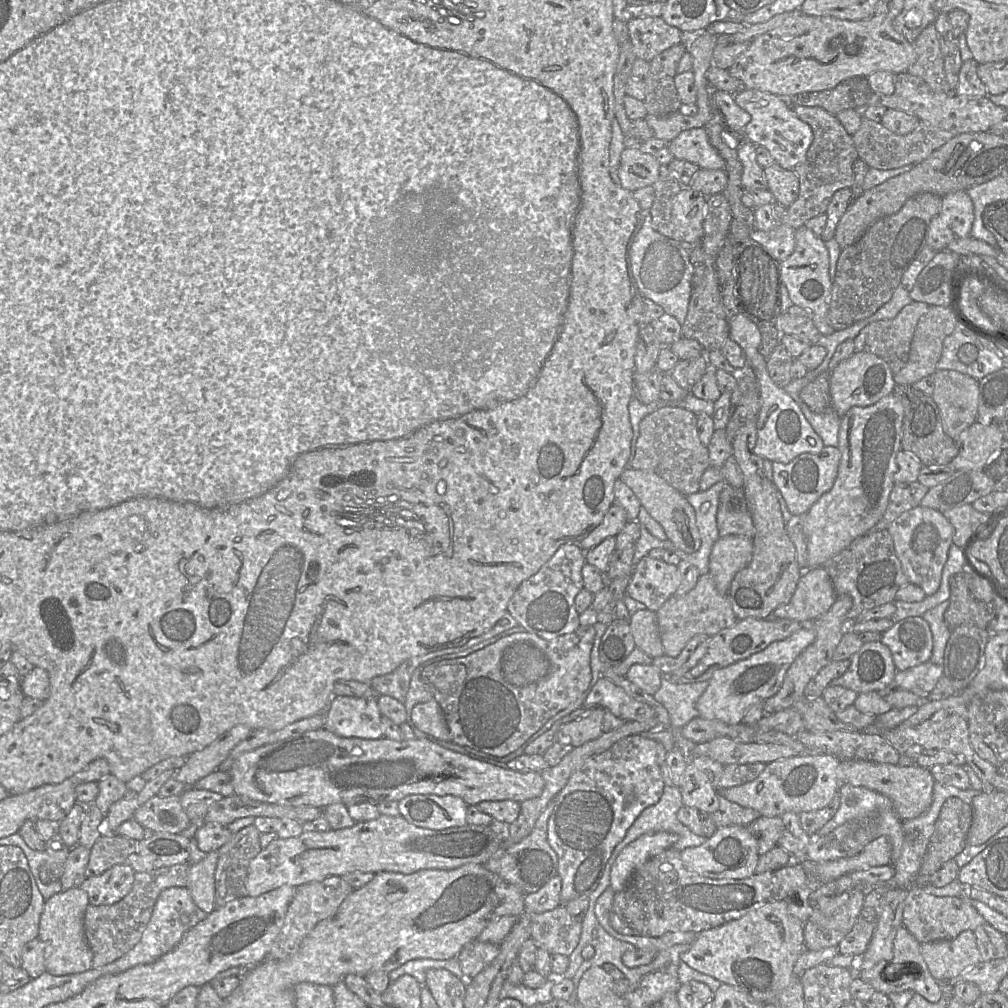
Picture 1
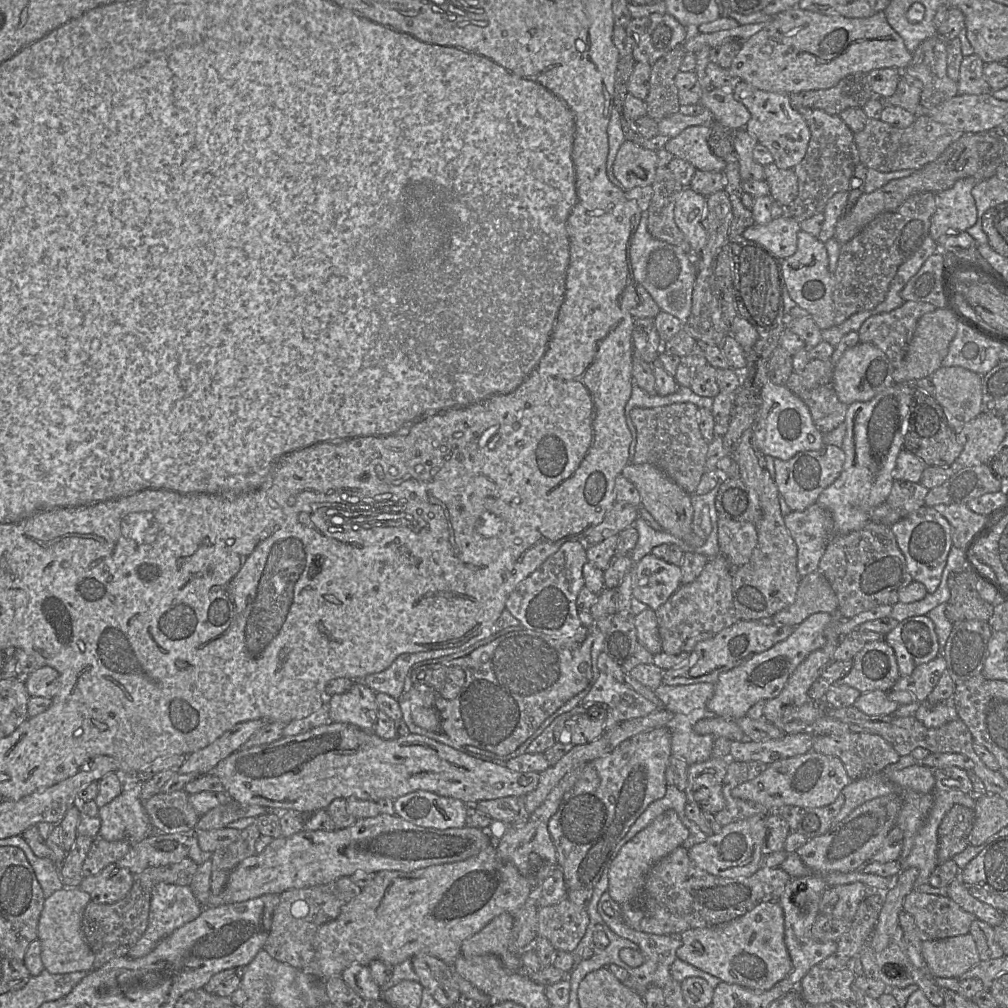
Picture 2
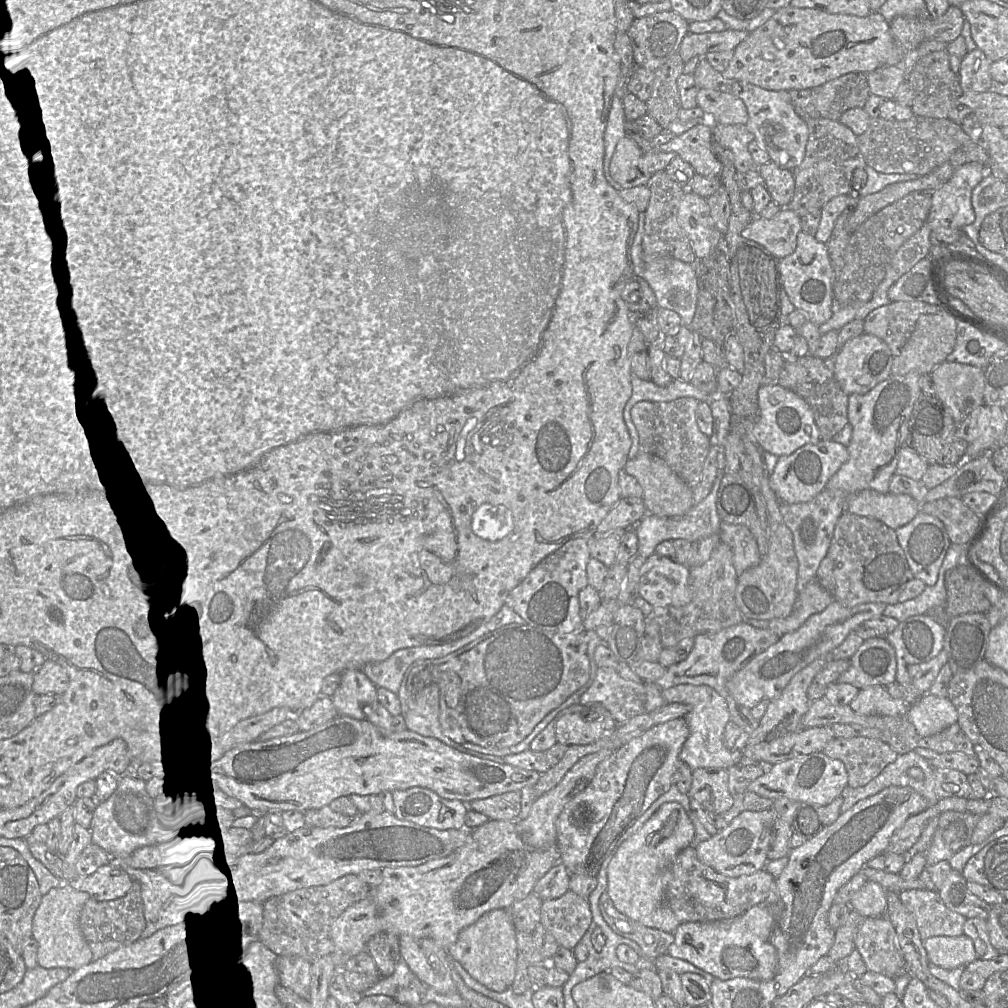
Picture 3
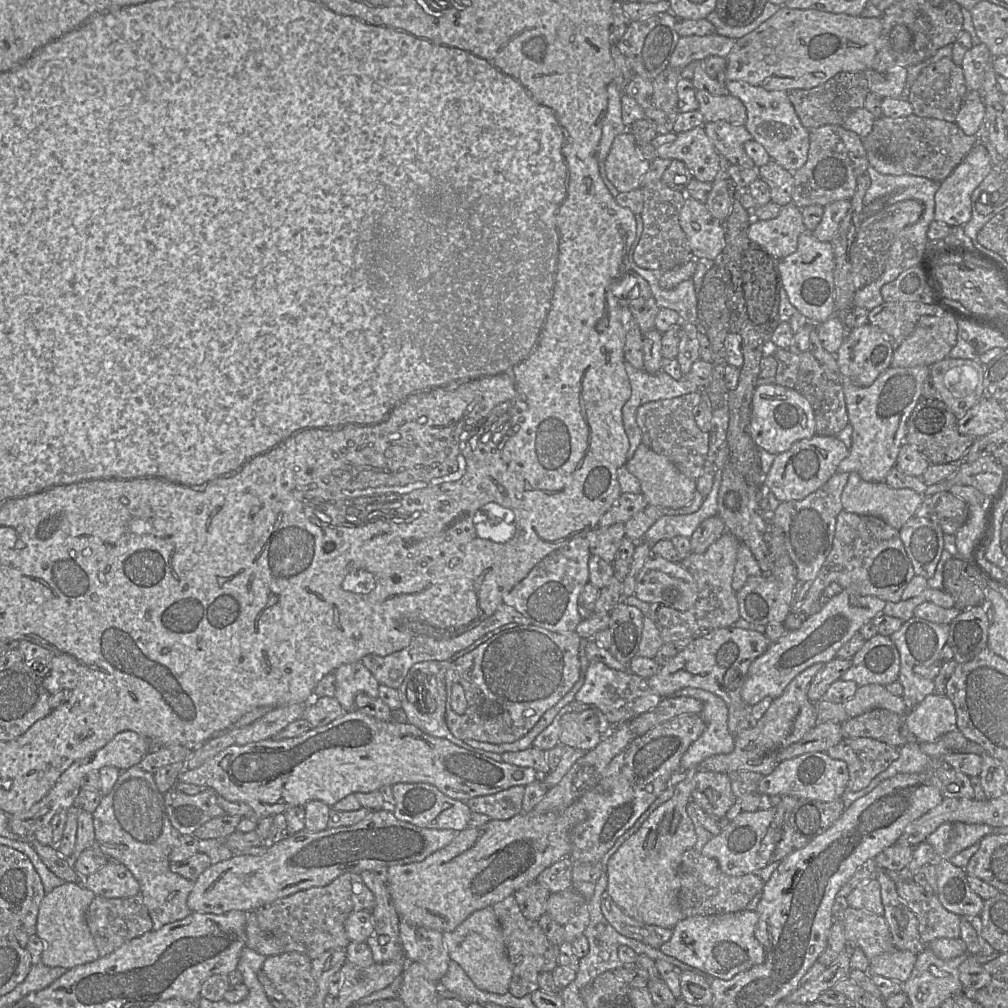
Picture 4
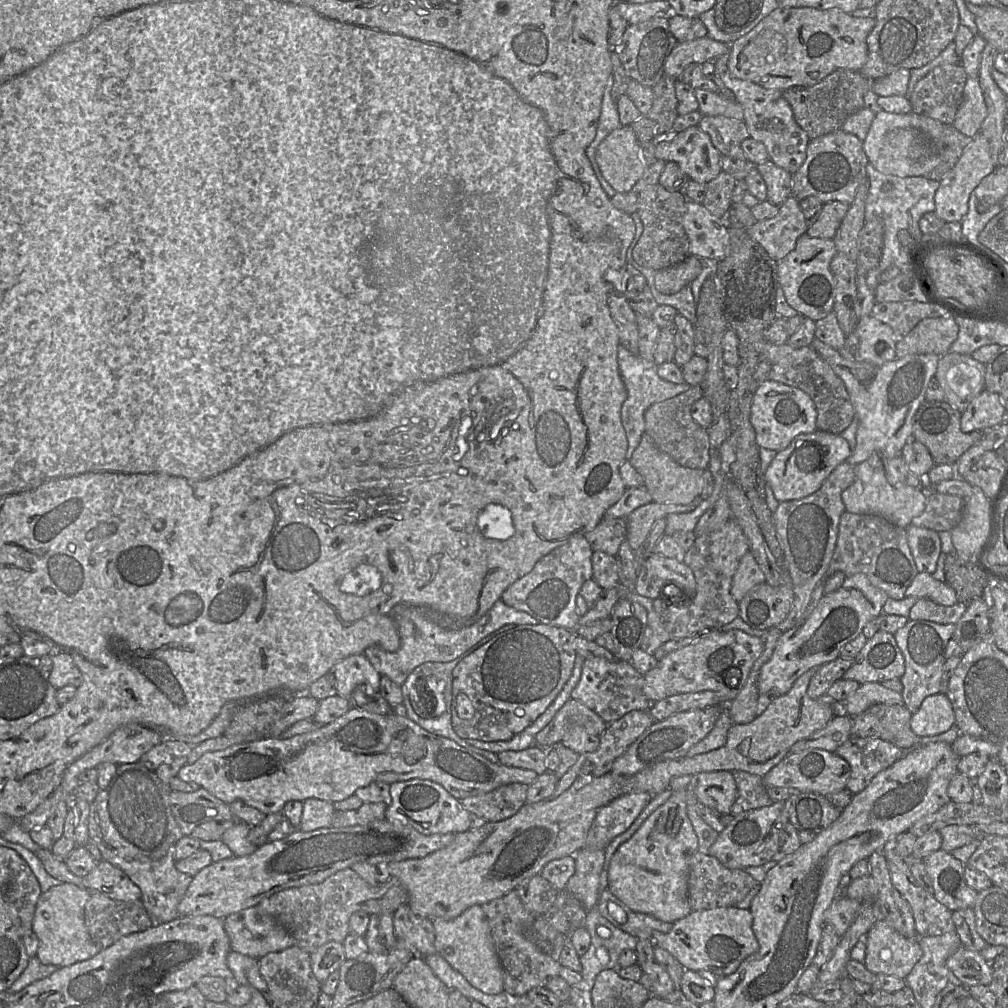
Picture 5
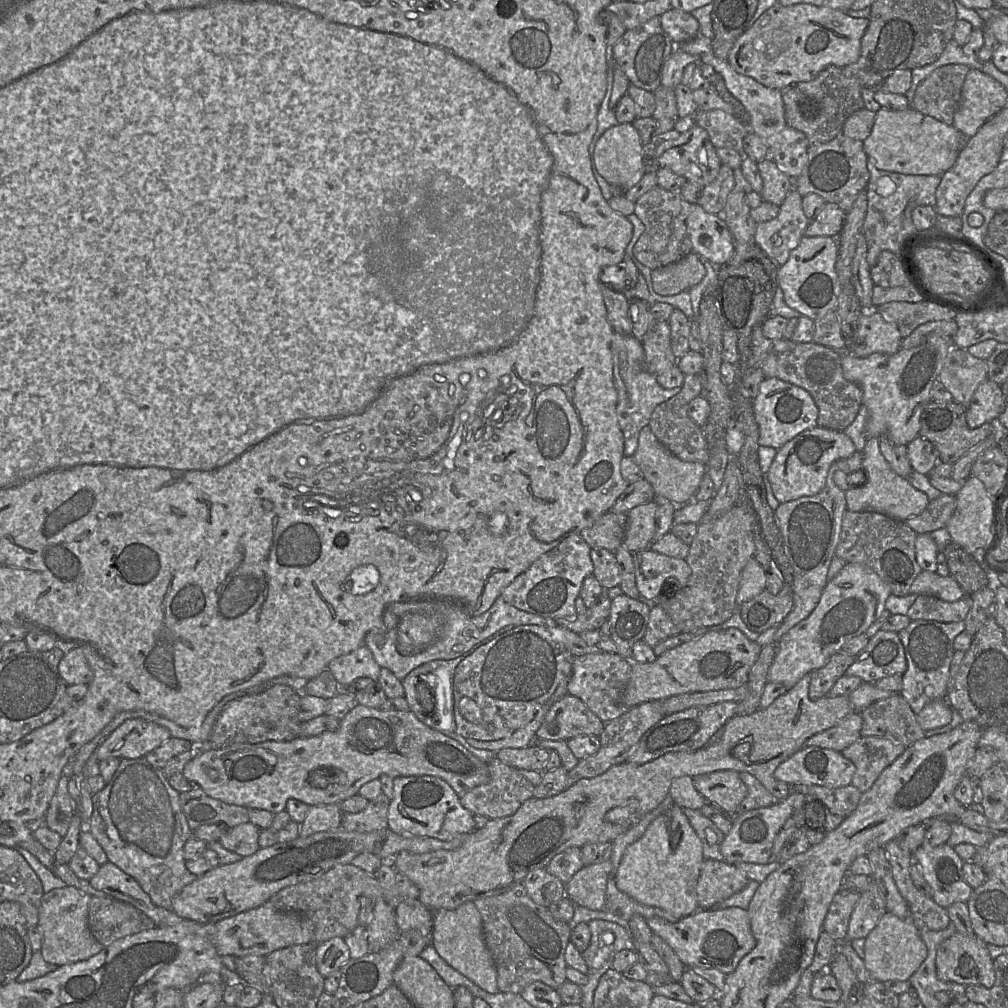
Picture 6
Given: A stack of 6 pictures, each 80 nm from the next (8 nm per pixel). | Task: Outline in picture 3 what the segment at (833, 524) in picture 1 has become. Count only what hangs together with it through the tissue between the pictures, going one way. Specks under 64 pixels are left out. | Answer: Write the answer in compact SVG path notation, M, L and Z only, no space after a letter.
M908 373L903 376L890 375L878 383L866 394L848 396L848 422L852 426L852 437L847 446L849 458L830 478L827 489L842 490L851 495L862 490L874 490L880 493L889 492L889 484L896 473L900 449L907 443L908 423L915 401L922 393L919 386L919 373Z

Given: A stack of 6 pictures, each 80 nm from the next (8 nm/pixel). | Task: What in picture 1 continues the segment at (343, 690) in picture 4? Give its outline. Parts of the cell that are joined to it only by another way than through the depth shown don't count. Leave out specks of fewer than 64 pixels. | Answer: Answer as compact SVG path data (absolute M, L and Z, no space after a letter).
M377 695L335 696L325 711L324 728L340 737L379 739L383 737Z

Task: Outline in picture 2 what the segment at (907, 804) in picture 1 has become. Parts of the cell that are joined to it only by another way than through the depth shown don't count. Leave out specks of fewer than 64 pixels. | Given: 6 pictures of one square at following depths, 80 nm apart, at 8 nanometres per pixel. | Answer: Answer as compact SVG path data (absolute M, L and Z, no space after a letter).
M923 764L909 766L901 770L888 771L886 776L892 783L903 788L922 794L934 794L936 783L934 770Z

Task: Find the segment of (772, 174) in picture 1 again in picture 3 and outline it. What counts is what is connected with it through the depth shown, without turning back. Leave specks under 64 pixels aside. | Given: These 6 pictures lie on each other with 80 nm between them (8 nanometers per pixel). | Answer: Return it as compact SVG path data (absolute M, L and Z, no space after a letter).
M769 161L759 166L758 172L763 178L772 201L780 207L788 207L795 189L792 170L781 168L774 162Z

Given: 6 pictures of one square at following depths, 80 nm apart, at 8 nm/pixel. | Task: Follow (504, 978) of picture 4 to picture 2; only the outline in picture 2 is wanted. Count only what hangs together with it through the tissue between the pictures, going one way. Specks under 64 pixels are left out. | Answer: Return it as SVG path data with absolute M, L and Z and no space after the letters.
M514 914L498 915L482 930L462 943L460 954L465 957L494 954L499 957L509 972L522 972L520 954L513 954L509 951L513 924Z

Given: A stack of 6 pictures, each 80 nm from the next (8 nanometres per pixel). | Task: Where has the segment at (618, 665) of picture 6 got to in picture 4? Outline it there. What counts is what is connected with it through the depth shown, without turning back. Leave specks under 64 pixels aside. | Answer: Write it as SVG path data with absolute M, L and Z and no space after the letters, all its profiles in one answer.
M590 662L582 687L576 693L575 701L599 709L611 723L616 725L630 722L636 716L652 709L662 699L647 683L647 680L629 670L619 671L601 662Z

